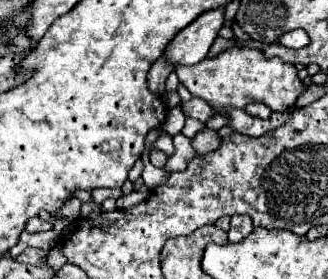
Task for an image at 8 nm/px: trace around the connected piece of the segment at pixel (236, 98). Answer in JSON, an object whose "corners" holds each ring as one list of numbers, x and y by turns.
{"corners":[[227,48,215,58,205,58,195,66,175,68,179,82,197,98,207,100,213,108,245,108,251,102,265,102,271,110,287,110,305,90,297,68,279,58,265,58,257,48]]}

